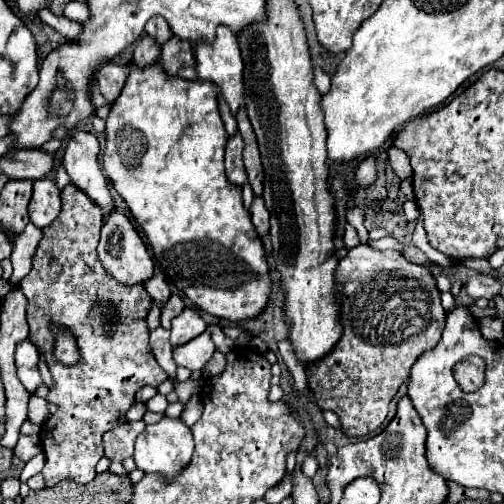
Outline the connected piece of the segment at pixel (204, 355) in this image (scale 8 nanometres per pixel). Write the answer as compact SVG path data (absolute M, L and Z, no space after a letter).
M204 331L202 335L194 337L192 341L188 341L186 345L180 345L174 349L174 361L176 365L182 365L190 371L200 371L208 359L212 357L214 353L214 343L210 339L210 333Z

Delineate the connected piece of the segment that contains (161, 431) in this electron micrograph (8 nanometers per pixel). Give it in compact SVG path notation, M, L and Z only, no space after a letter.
M162 417L158 423L146 425L146 429L138 435L136 447L134 447L134 461L136 461L136 467L146 473L156 471L166 477L172 477L172 475L178 475L188 465L192 451L194 451L194 441L192 441L190 427L180 417L178 419Z

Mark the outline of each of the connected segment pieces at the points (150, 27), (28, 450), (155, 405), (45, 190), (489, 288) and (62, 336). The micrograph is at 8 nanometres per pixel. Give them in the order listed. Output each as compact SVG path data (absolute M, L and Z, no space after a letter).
M154 17L154 19L150 19L150 21L146 23L146 33L152 35L152 37L156 39L156 43L160 43L160 45L162 45L166 39L170 39L170 35L172 35L168 23L166 23L164 19L160 19L160 17Z
M20 435L20 439L18 439L18 445L14 447L14 455L20 459L20 461L30 461L34 455L38 455L38 453L42 453L42 447L40 447L40 439L38 439L38 435L30 435L30 437L26 437L26 435Z
M154 395L148 403L146 403L146 407L148 407L148 411L154 411L154 413L164 413L166 411L166 407L168 407L168 401L166 401L166 397L164 395Z
M40 179L34 181L34 193L28 205L30 221L36 227L50 225L60 213L60 189L56 187L54 179Z
M476 275L464 285L464 289L472 299L480 299L480 297L492 299L496 293L500 293L500 281L488 275Z
M50 323L50 333L54 337L54 349L52 349L54 359L64 365L80 363L80 349L76 343L76 337L68 329L54 323Z

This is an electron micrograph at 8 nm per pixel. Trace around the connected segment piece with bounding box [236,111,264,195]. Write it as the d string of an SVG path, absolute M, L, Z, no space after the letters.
M238 111L236 121L238 121L238 131L244 139L244 165L246 165L246 173L248 173L248 183L250 183L254 195L262 195L264 169L262 169L262 163L260 163L256 135L252 131L248 117L246 117L246 111Z

